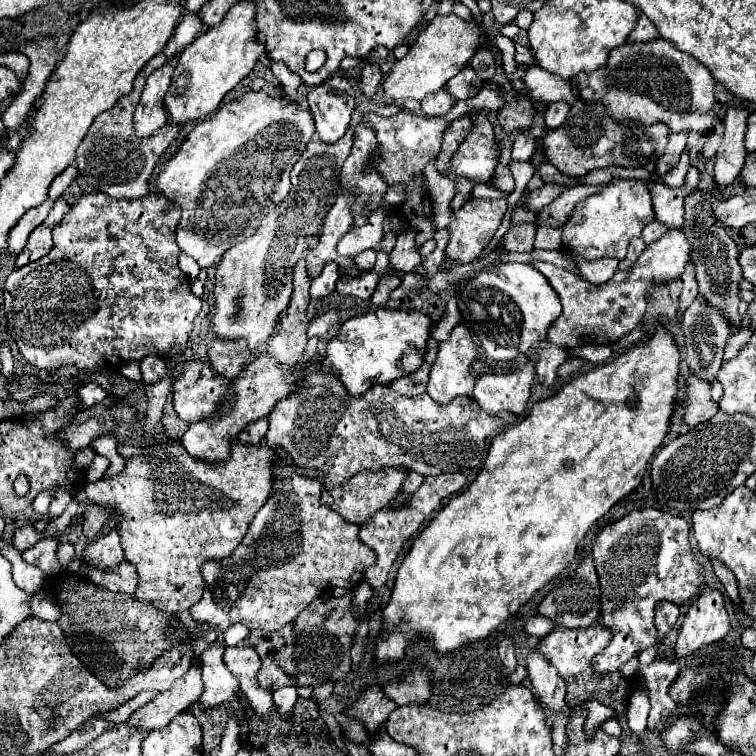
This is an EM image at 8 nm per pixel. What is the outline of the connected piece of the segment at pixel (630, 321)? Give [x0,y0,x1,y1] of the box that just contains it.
[529,229,691,347]

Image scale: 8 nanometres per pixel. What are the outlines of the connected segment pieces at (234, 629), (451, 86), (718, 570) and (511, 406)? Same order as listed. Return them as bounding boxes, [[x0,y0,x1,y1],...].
[[223,623,249,647],[447,67,483,99],[711,561,739,603],[473,361,535,415]]

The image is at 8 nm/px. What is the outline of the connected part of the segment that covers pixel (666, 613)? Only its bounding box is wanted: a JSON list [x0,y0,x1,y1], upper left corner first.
[655,601,679,639]

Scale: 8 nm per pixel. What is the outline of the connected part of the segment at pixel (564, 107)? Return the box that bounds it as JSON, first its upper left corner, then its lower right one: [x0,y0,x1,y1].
[545,101,569,129]

